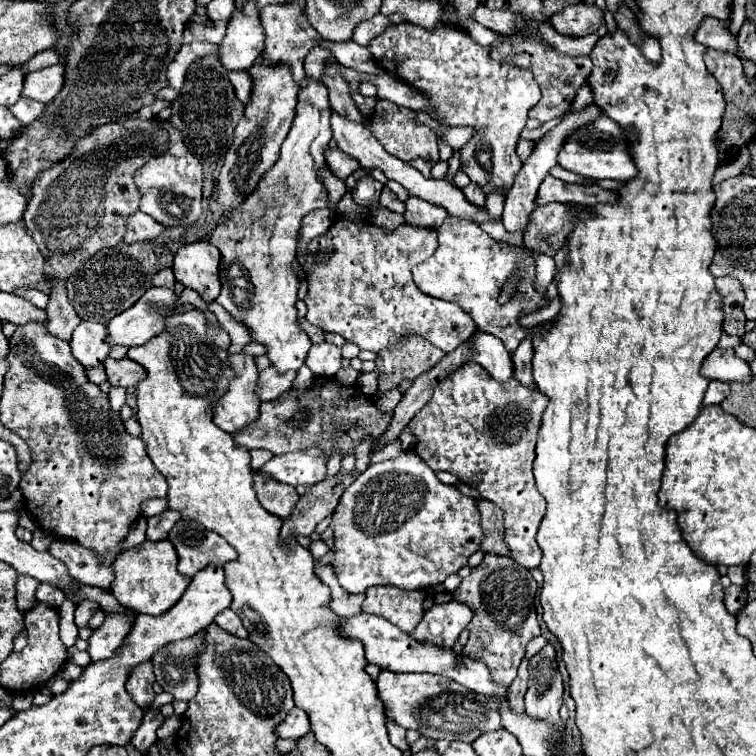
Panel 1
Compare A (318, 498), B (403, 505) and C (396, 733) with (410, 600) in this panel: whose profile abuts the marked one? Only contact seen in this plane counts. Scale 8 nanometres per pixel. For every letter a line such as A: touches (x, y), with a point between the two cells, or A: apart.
A: apart
B: touches (396, 587)
C: apart

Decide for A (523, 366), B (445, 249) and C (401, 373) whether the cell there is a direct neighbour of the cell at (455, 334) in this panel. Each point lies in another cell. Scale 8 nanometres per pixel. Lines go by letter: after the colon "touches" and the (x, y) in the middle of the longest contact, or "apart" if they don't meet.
A: apart
B: touches (438, 297)
C: touches (411, 336)

